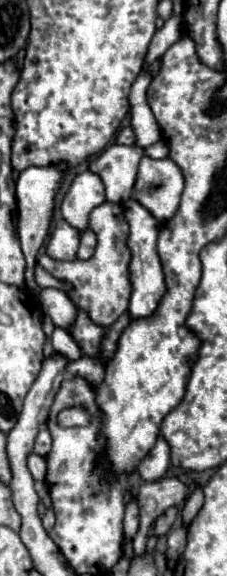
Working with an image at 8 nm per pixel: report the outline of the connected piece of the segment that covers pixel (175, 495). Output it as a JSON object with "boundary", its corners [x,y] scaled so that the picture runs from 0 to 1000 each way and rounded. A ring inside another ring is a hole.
{"boundary":[[[731,828],[705,835],[634,837],[608,849],[608,877],[617,877],[617,918],[590,932],[599,964],[634,960],[661,911],[705,898],[740,880],[811,873],[828,863],[828,845],[775,832]]]}

